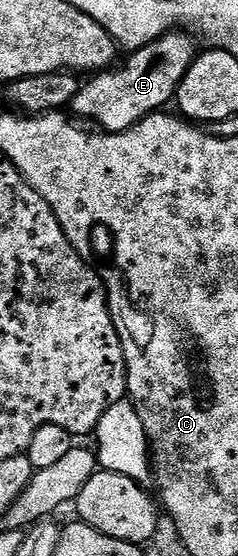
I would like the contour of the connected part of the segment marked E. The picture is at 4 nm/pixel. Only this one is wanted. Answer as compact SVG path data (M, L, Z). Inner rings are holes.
M185 32L164 34L143 48L132 51L125 63L122 61L116 68L94 73L90 77L93 79L86 81L75 96L72 113L90 118L94 122L92 125L106 134L122 134L143 121L148 114L164 111L168 107L165 105L176 99L179 84L199 53L199 47L192 40Z

